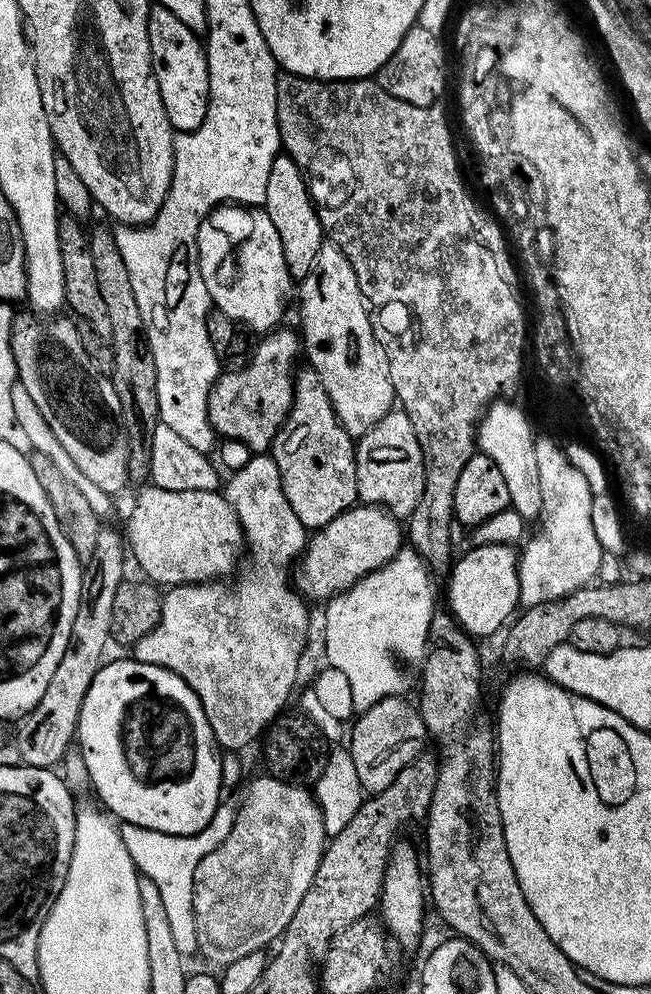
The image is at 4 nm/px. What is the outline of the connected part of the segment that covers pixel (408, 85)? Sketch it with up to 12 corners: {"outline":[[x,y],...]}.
{"outline":[[419,22],[376,71],[410,102],[437,103],[448,84],[443,39]]}

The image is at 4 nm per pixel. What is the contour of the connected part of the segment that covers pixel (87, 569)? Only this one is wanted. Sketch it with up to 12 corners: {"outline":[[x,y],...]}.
{"outline":[[101,527],[66,651],[14,743],[27,767],[63,761],[111,641],[123,537]]}

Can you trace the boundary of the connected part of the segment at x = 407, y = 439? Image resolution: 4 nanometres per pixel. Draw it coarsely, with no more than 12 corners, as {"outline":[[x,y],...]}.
{"outline":[[408,415],[355,445],[357,497],[407,518],[424,485]]}

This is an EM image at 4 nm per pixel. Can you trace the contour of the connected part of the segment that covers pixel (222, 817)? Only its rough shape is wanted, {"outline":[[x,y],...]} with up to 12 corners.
{"outline":[[222,802],[194,835],[119,825],[137,871],[158,887],[180,955],[197,951],[193,876],[226,840]]}

